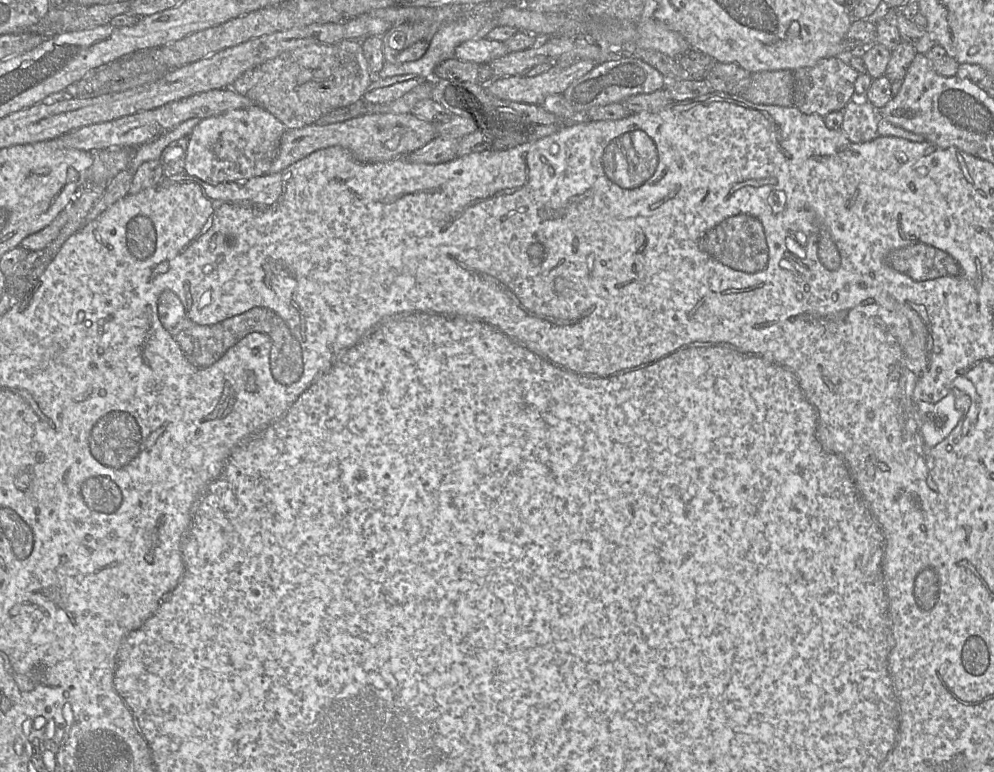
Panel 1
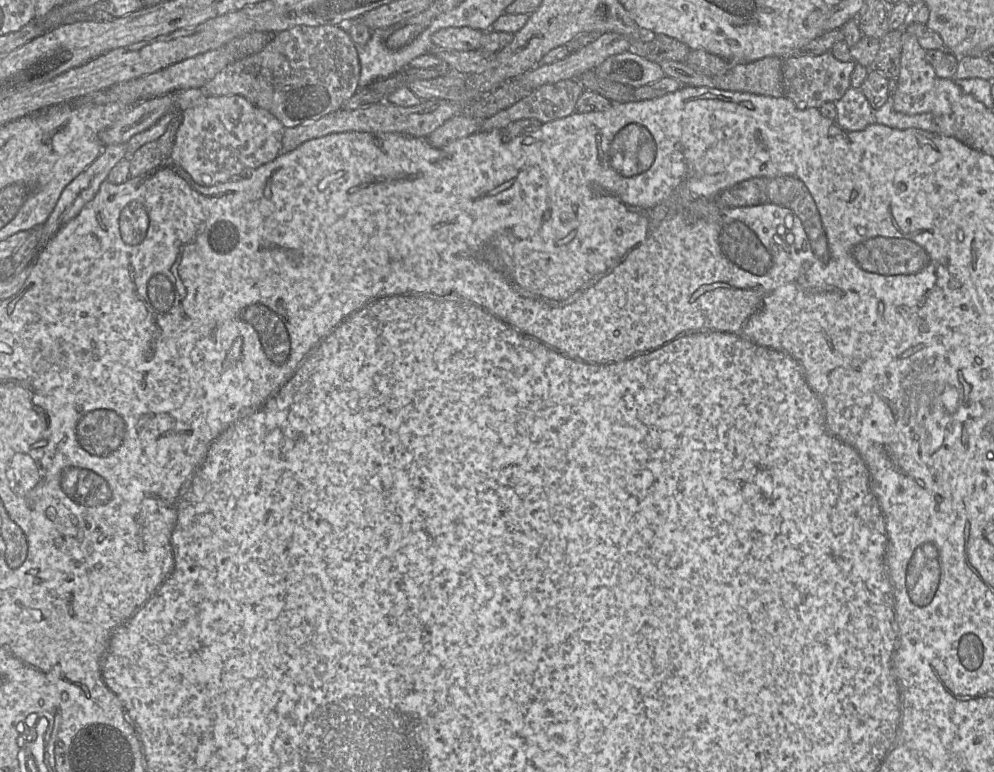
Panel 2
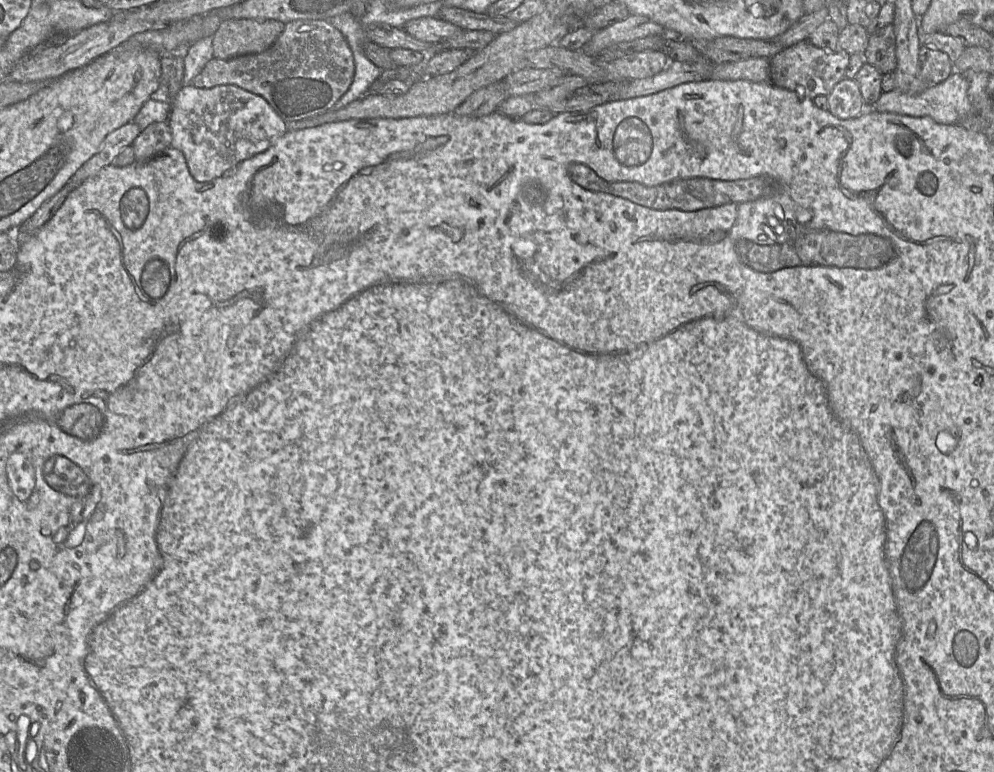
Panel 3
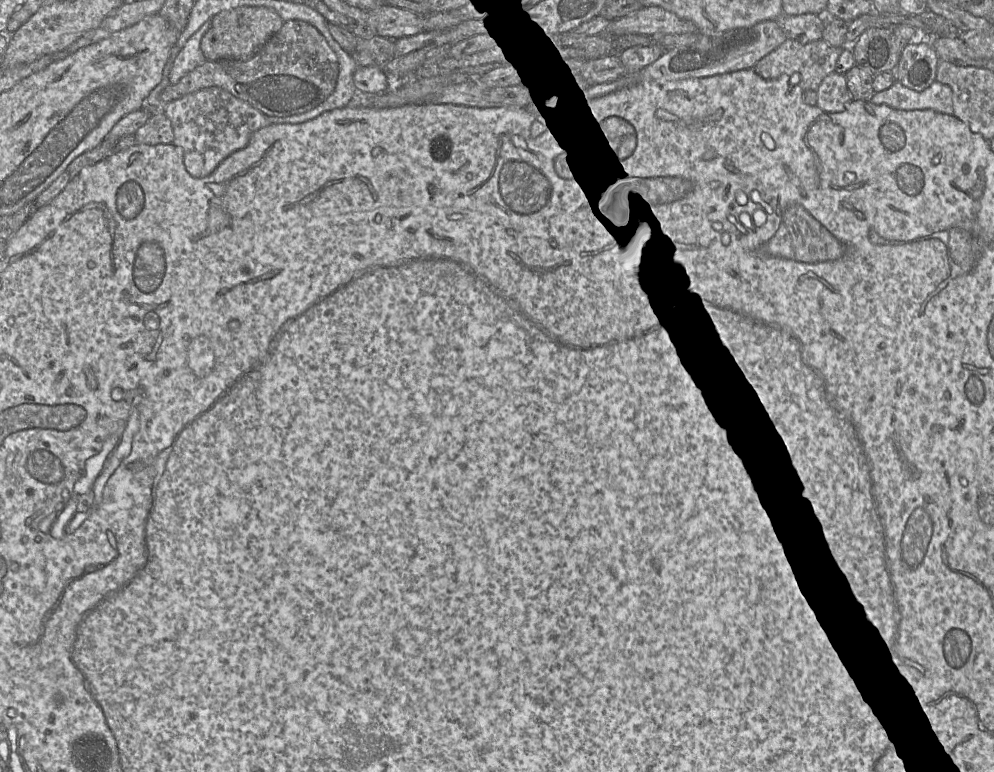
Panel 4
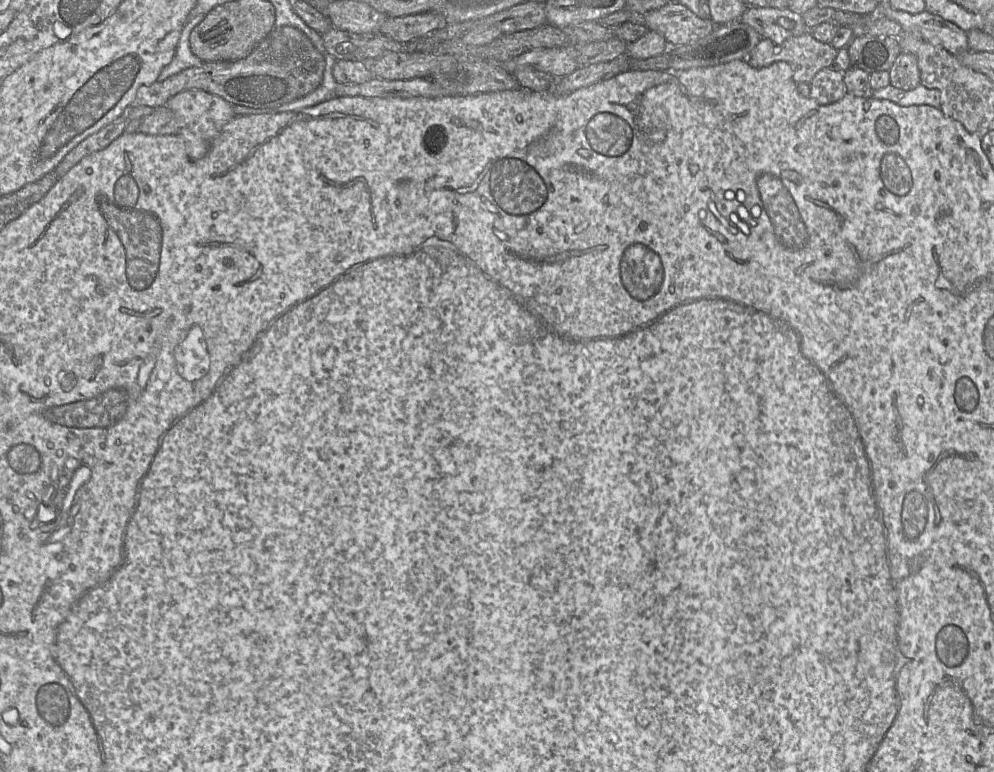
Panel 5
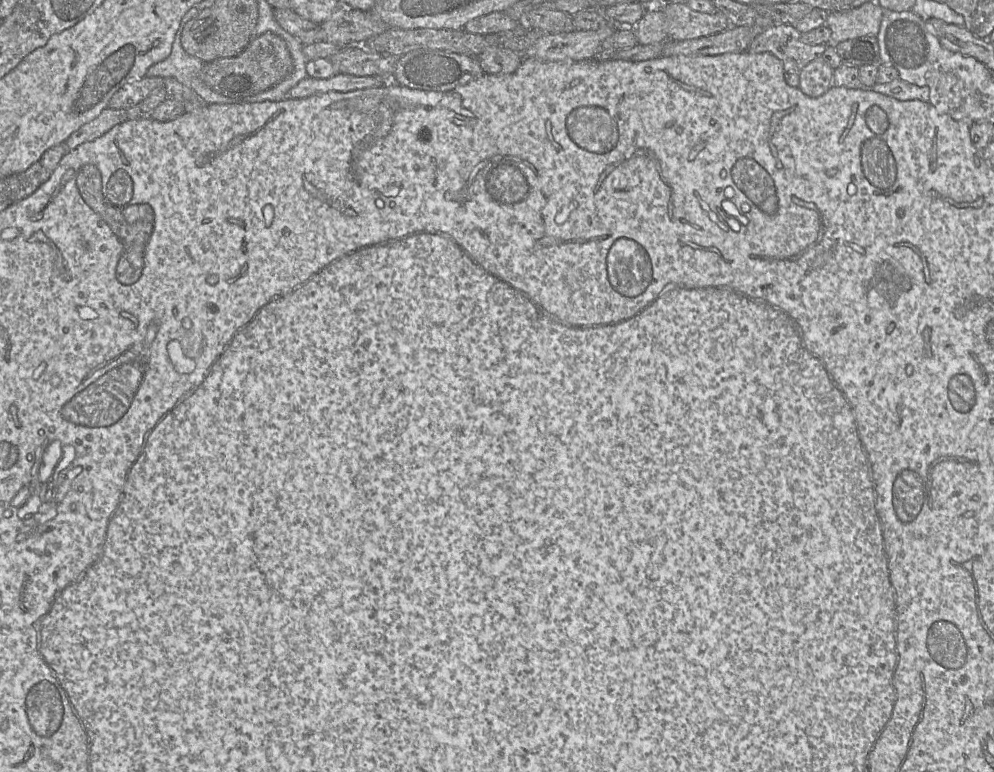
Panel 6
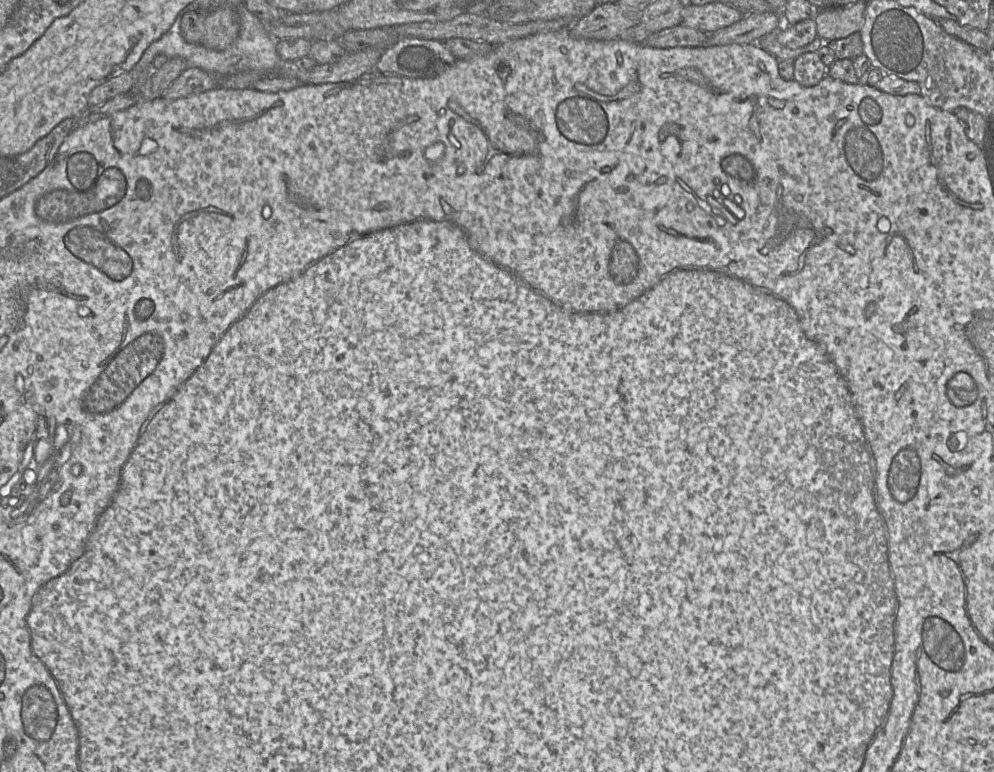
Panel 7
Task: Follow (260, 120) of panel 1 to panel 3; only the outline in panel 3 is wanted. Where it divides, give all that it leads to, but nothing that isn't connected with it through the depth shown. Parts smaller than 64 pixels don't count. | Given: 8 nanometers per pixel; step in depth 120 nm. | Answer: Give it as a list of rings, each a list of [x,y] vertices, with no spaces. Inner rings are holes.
[[[184,85],[171,100],[167,121],[172,133],[170,147],[183,153],[189,172],[197,182],[210,182],[221,177],[238,163],[266,151],[289,132],[286,121],[262,97],[234,85],[219,85],[208,89]]]

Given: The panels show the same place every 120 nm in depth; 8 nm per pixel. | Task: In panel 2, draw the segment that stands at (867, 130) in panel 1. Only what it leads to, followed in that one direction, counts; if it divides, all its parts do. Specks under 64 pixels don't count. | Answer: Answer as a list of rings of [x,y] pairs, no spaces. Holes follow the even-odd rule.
[[[850,87],[835,103],[837,124],[847,131],[861,131],[875,123],[874,110],[860,89]]]

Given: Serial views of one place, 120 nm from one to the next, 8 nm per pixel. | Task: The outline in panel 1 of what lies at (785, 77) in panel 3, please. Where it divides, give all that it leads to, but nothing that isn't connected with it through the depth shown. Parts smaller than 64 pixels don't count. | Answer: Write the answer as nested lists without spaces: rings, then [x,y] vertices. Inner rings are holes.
[[[843,57],[823,58],[813,66],[798,68],[793,71],[793,106],[802,113],[818,114],[822,117],[833,111],[843,112],[851,100],[858,98],[855,96],[854,84],[859,74]]]

